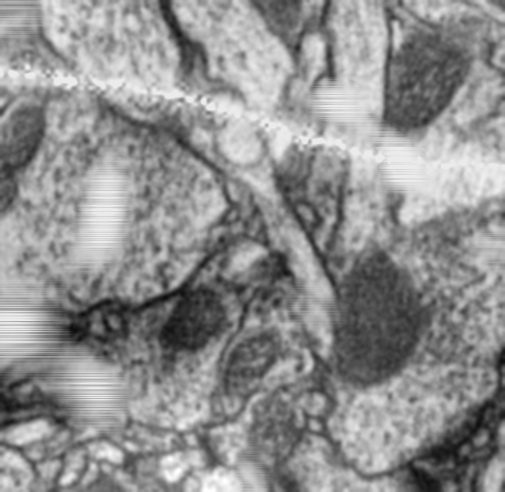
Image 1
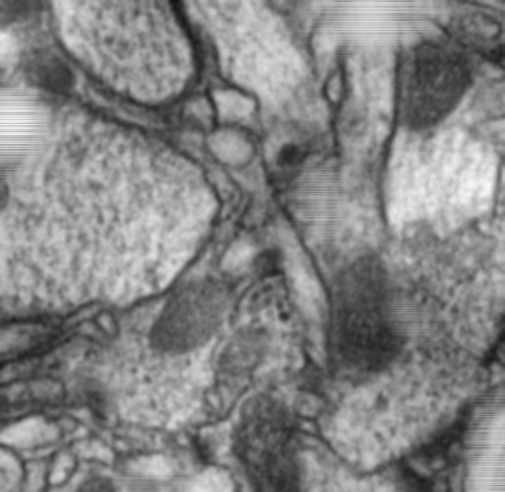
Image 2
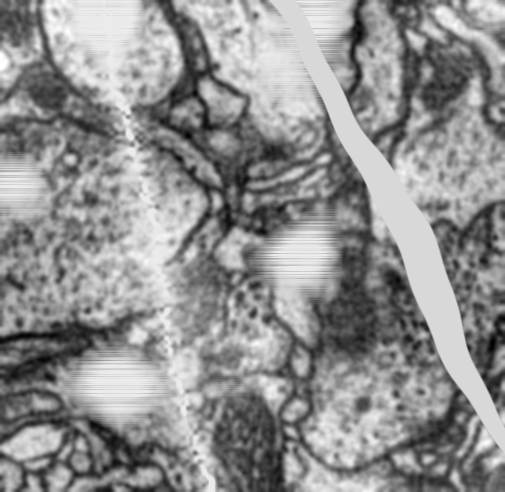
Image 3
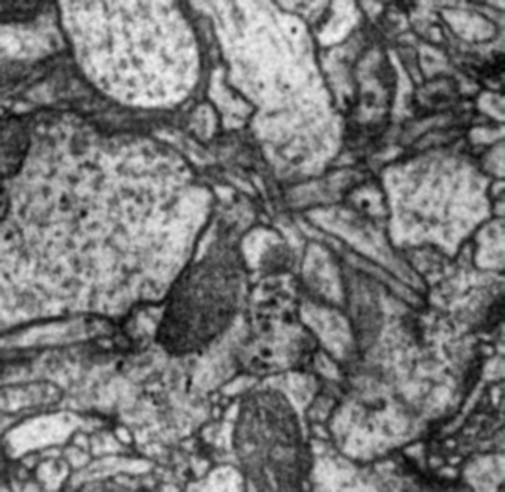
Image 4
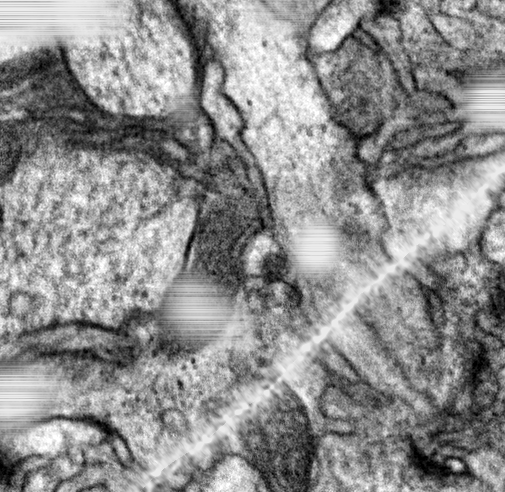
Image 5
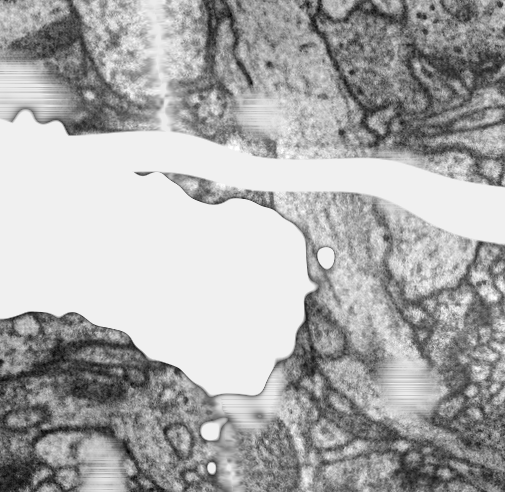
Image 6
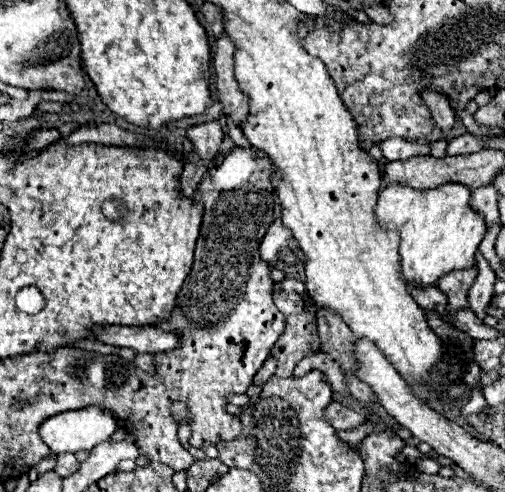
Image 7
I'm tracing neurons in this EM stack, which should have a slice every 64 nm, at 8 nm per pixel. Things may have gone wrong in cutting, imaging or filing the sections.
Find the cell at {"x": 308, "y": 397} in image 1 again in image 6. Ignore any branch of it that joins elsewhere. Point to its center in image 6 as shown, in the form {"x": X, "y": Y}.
{"x": 324, "y": 435}

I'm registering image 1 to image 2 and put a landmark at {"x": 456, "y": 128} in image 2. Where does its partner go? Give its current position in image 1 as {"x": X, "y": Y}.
{"x": 446, "y": 128}

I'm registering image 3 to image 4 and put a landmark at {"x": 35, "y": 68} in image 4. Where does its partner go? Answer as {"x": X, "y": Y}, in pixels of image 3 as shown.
{"x": 24, "y": 84}

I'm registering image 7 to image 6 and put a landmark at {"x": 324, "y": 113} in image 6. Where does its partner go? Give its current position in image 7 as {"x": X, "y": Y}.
{"x": 322, "y": 136}

